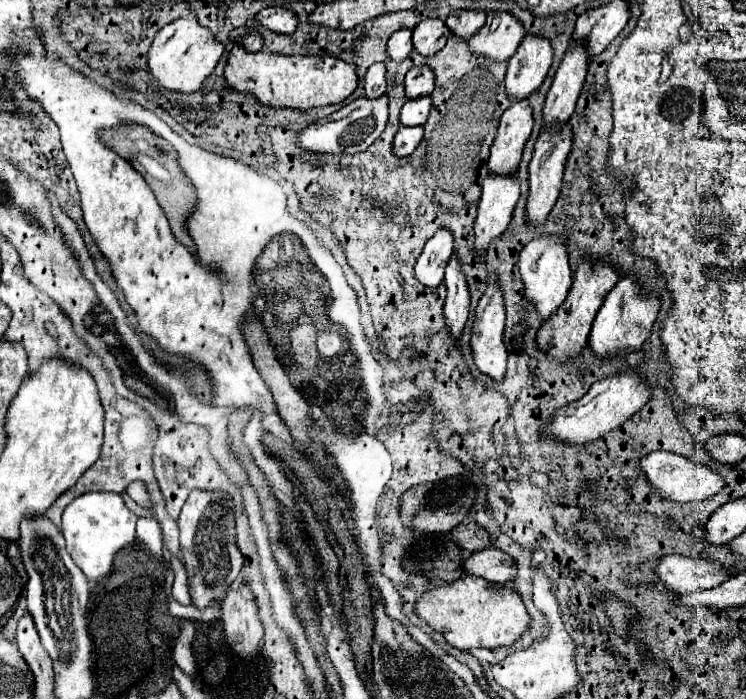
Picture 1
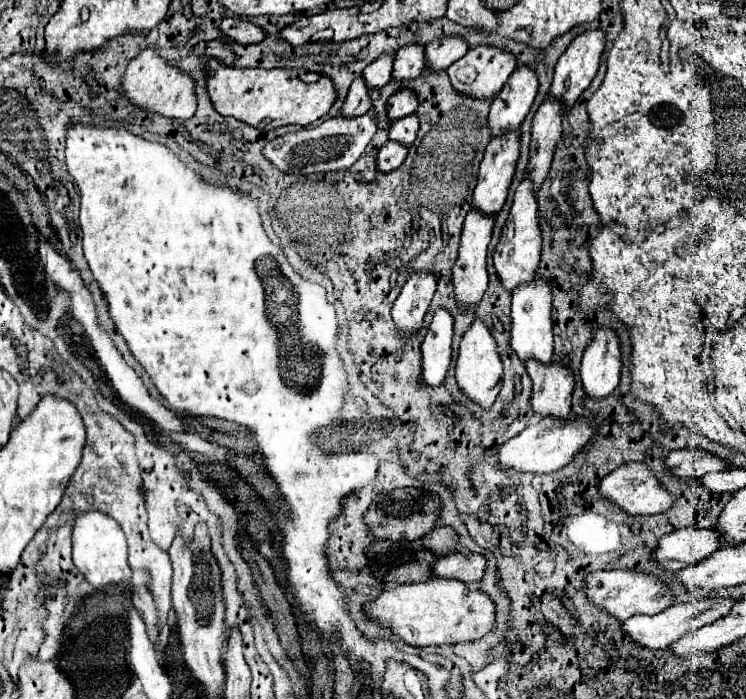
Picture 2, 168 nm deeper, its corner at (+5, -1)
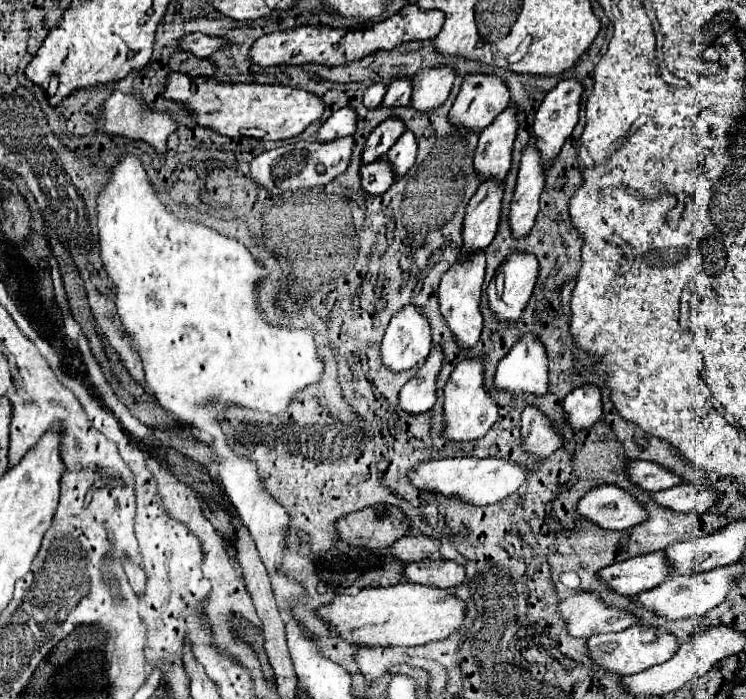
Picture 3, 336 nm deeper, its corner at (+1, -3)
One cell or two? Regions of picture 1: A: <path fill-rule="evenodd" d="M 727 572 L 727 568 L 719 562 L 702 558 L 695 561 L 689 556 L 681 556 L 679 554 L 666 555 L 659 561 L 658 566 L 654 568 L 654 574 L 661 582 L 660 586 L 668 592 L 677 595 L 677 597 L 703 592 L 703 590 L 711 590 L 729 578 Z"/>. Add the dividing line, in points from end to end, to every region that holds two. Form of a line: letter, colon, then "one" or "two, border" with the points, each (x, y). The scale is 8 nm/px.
A: one

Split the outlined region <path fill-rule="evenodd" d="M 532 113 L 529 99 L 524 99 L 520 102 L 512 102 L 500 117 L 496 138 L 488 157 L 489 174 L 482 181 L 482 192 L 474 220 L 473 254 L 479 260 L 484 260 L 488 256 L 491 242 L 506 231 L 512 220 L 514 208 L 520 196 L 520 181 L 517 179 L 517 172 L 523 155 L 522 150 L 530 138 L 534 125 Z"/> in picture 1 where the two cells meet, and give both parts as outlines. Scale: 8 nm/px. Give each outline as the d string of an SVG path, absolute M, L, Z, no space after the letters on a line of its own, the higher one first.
M529 99L512 102L500 117L498 131L488 157L488 171L495 176L517 175L522 150L530 138L534 119Z
M488 174L482 181L482 192L474 220L473 254L479 260L488 256L491 242L508 228L520 196L517 175Z

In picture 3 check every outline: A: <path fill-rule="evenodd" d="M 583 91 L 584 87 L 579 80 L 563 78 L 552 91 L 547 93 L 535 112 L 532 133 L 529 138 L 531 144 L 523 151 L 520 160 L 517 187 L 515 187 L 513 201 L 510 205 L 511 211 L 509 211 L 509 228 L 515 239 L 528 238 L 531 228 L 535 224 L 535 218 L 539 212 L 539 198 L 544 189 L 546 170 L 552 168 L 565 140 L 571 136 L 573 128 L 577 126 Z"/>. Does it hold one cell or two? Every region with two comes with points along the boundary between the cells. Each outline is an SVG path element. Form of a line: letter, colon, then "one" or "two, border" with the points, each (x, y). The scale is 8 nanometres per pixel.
A: two, border (532, 144), (539, 158), (539, 163), (545, 170)

